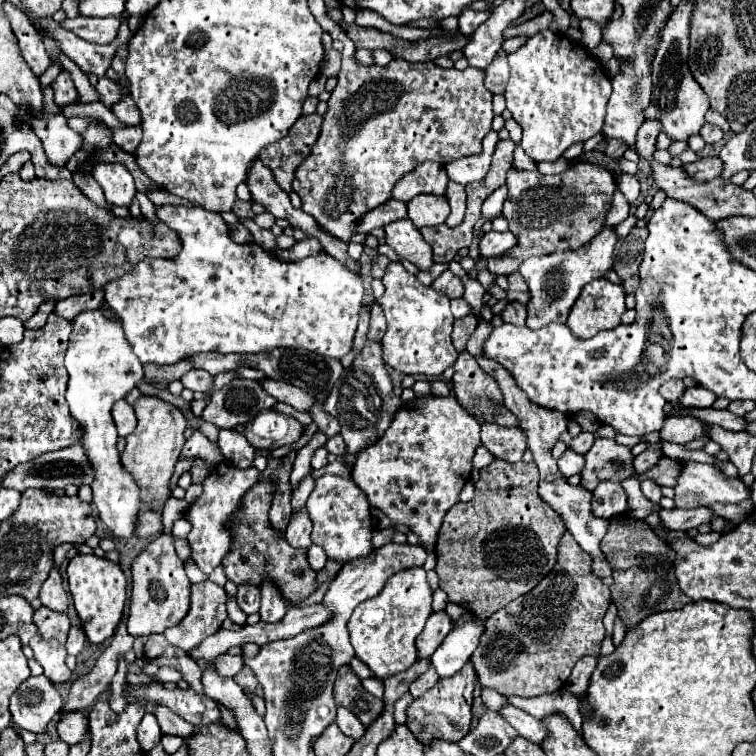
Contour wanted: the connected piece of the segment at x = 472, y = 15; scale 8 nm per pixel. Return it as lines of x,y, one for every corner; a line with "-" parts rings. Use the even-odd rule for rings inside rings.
464,10
462,12
462,16
458,18
458,28
460,28
460,32
462,34
472,34
472,30
476,30
476,26
480,26
486,18
490,16
490,12
476,12
476,10

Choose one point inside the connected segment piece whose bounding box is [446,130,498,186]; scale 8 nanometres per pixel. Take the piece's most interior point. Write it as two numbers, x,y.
467,170

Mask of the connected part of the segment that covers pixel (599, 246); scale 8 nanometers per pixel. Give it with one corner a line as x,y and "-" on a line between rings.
604,228
602,234
596,234
590,242
590,248
586,250
566,250
560,254
540,256
540,258
528,258
520,264
520,274
524,276
528,288
530,288
530,302
528,302
528,320
526,326
532,330
538,330
550,322
566,322
566,316
578,298
584,284
588,284
594,278
602,278
606,270
612,268
612,250
616,244
616,232
614,228

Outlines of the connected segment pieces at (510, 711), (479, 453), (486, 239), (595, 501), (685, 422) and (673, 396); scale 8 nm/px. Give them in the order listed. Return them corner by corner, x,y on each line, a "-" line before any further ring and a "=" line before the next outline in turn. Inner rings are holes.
508,704
508,706
500,708
498,714
500,714
510,726
514,726
520,736
524,736
524,738
528,738
528,740
532,740
532,742
536,742
536,744
540,744
540,742
544,740
544,728
542,728
540,722
538,722
534,716
530,716
528,712
524,712
524,710
=
478,446
476,448
476,454
474,454
474,468
476,470
482,470
488,462
492,462
494,460
494,456
484,448
484,446
=
486,232
480,242
478,242
478,250
480,250
480,256
484,258
494,258
498,254
502,254
504,250
512,248
512,244
516,244
516,238
514,234
510,232
=
600,482
592,496
592,514
598,518
612,518
626,512
626,492
618,482
=
668,416
664,422
664,428
660,430
660,438
668,440
668,442
676,442
676,444
688,444
692,440
710,436
708,430
710,430
708,424
704,424
692,416
686,416
686,418
=
668,380
668,382
664,382
664,384
660,386
660,394
662,394
668,402
672,402
672,400
680,400
682,392
684,392
684,384
682,384
682,380

